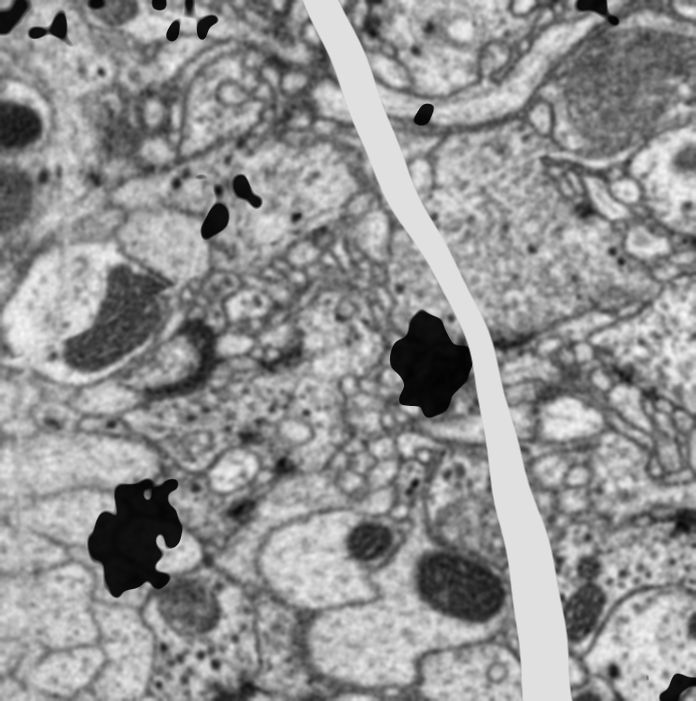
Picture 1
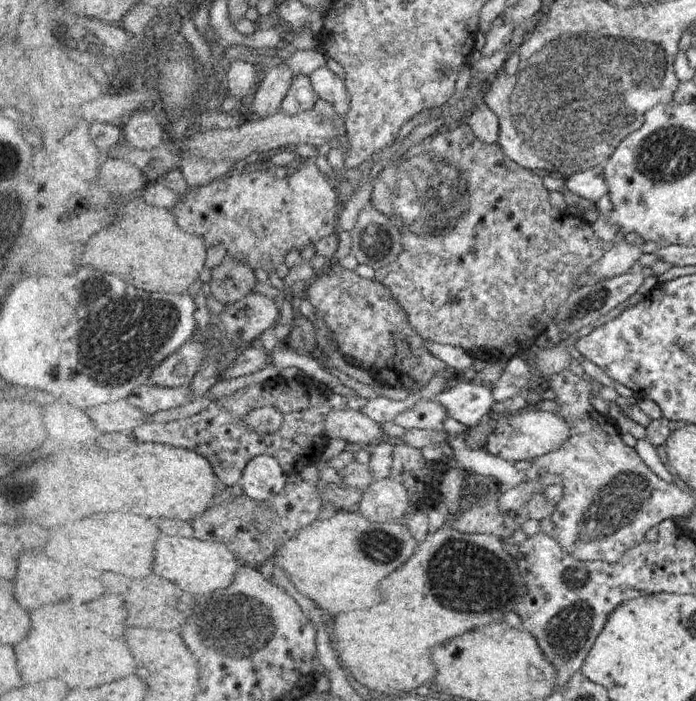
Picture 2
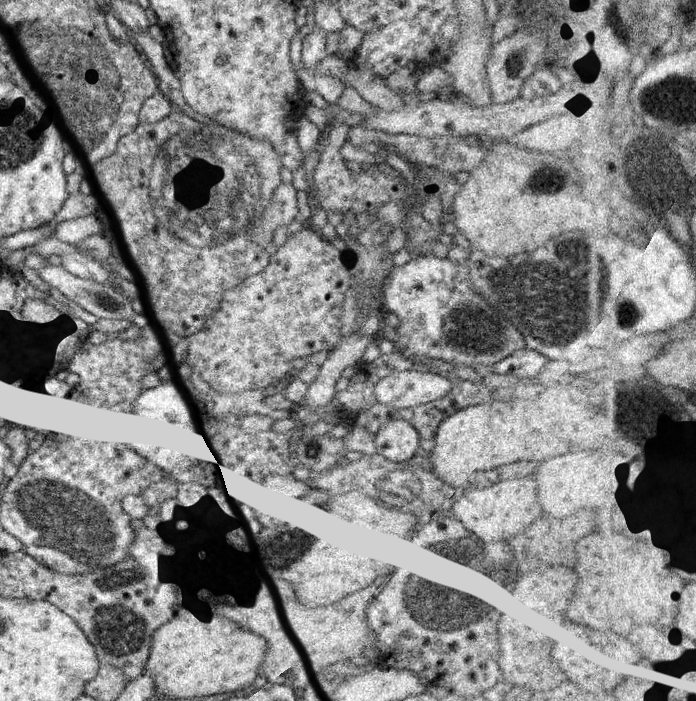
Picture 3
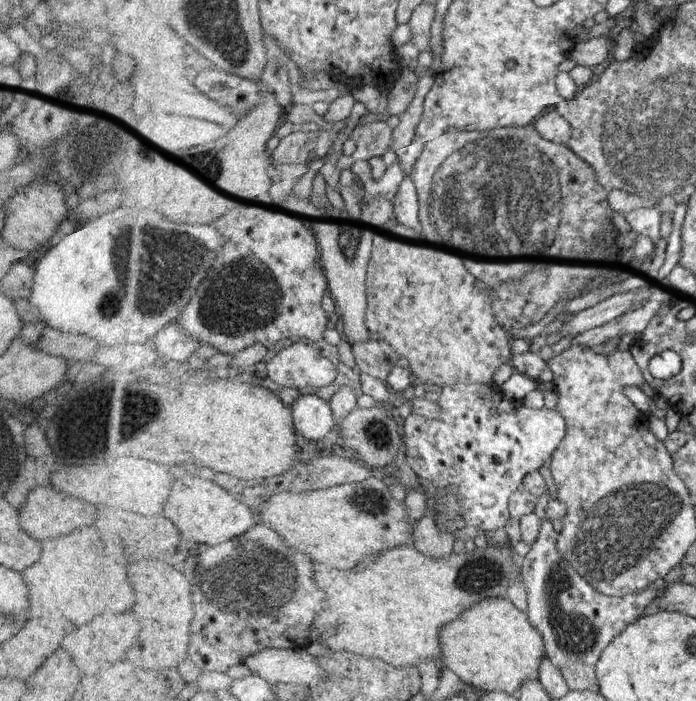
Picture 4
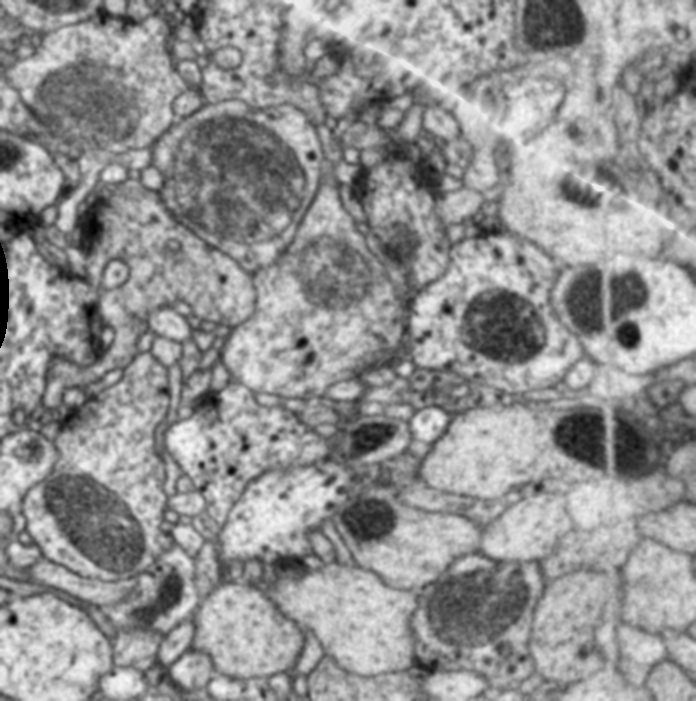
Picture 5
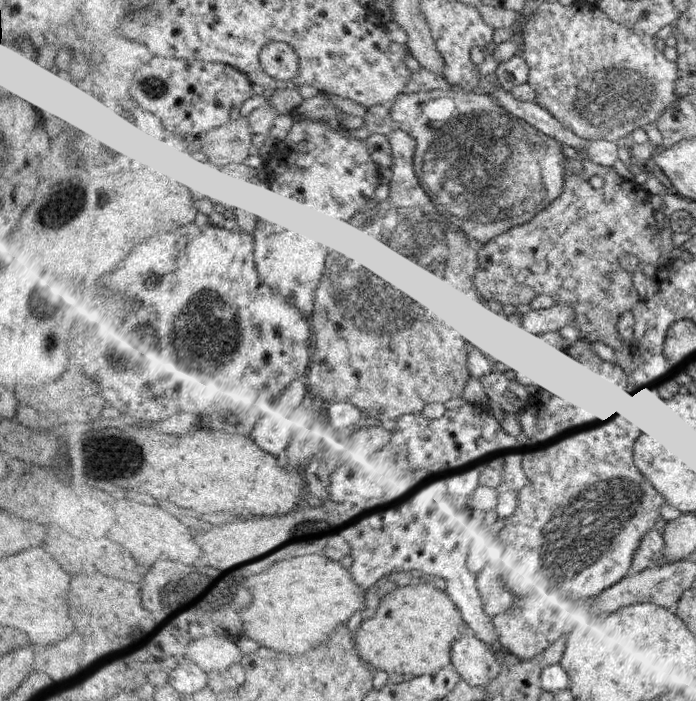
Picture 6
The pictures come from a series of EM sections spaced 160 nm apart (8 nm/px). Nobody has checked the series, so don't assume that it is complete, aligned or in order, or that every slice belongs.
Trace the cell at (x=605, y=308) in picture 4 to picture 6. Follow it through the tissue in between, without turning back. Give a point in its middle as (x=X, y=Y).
(x=534, y=322)

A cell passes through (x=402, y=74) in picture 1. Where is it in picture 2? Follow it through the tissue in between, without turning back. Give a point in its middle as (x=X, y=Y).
(x=326, y=85)

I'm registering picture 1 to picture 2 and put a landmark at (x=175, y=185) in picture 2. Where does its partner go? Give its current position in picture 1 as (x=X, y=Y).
(x=177, y=157)

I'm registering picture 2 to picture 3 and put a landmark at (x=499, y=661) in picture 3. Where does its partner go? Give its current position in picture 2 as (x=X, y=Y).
(x=182, y=694)

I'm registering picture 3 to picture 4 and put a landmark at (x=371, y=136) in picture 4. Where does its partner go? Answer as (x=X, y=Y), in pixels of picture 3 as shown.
(x=361, y=141)

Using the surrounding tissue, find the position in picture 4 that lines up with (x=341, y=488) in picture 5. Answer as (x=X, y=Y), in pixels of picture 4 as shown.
(x=382, y=474)

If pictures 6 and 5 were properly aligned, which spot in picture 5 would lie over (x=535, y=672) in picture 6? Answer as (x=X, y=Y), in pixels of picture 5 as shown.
(x=141, y=670)

